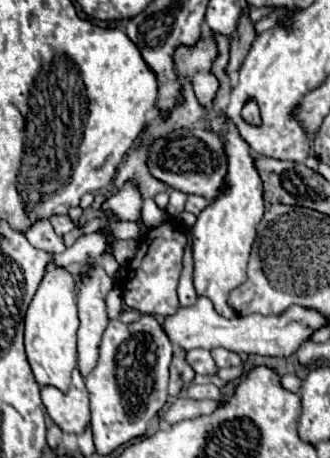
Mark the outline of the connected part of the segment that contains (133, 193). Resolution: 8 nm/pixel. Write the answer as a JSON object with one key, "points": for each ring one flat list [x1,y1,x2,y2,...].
{"points":[[125,182,101,204,101,210,109,212,115,220,137,222,141,218,141,204,143,204,143,198,135,182]]}

